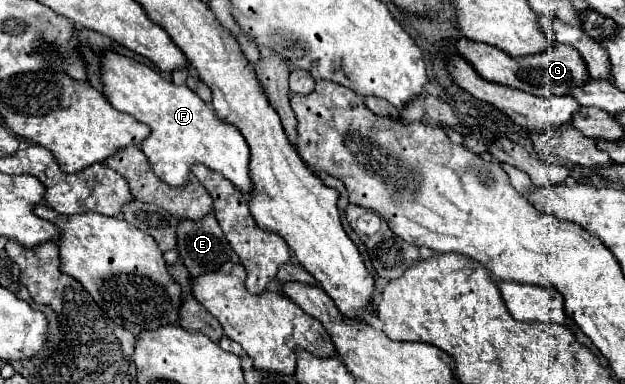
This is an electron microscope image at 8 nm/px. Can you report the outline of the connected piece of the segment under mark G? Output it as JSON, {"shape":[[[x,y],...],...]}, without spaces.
{"shape":[[[457,39],[455,47],[461,57],[469,59],[469,63],[475,67],[475,71],[493,83],[507,85],[513,89],[521,89],[531,95],[547,97],[547,95],[567,95],[571,87],[579,87],[587,81],[589,73],[585,69],[585,63],[581,61],[581,55],[577,55],[577,49],[561,43],[549,45],[547,51],[537,53],[537,55],[525,55],[525,57],[511,57],[505,51],[491,47],[487,43],[471,41],[471,39]]]}

